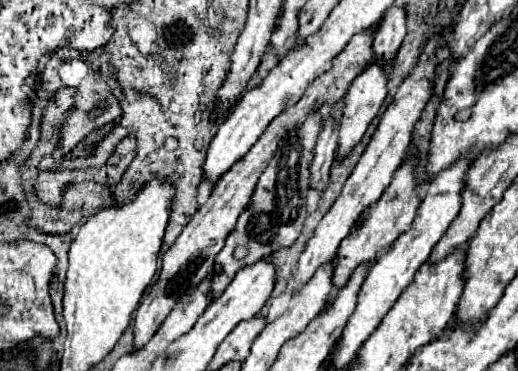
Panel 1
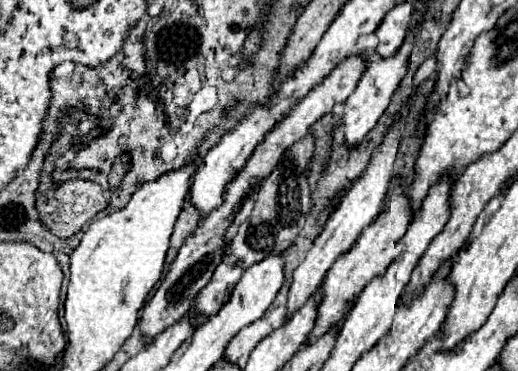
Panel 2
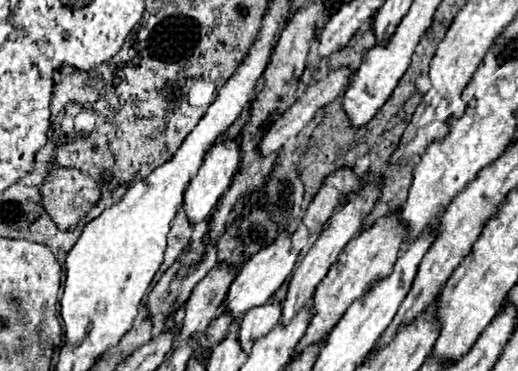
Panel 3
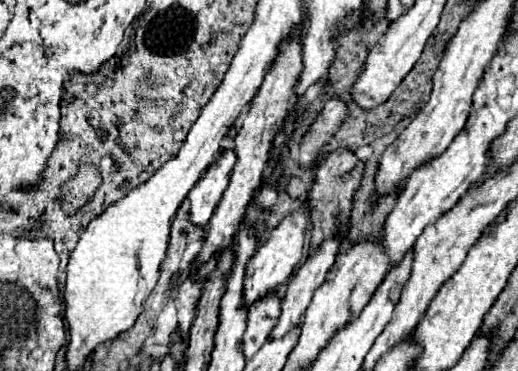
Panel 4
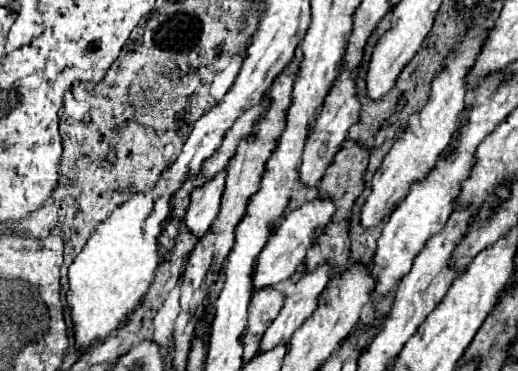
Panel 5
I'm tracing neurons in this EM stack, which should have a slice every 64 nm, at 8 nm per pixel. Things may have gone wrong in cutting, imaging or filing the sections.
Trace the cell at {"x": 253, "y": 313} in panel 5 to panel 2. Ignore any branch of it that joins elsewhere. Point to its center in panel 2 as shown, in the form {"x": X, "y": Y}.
{"x": 239, "y": 351}

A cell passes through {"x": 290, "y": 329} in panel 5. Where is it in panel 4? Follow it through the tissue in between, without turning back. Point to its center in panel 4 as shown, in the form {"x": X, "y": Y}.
{"x": 300, "y": 294}

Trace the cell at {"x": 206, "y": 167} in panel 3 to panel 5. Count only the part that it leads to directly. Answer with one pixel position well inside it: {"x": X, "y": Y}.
{"x": 204, "y": 206}

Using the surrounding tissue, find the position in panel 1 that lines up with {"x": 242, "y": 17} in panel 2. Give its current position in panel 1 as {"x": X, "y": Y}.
{"x": 242, "y": 9}

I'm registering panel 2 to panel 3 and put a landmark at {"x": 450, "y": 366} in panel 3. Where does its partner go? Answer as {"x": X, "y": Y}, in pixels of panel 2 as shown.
{"x": 446, "y": 362}

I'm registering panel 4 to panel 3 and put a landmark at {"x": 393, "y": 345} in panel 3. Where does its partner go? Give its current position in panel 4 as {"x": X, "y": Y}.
{"x": 389, "y": 348}

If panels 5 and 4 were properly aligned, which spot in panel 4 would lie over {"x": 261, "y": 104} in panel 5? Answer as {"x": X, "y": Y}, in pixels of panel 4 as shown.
{"x": 255, "y": 104}

